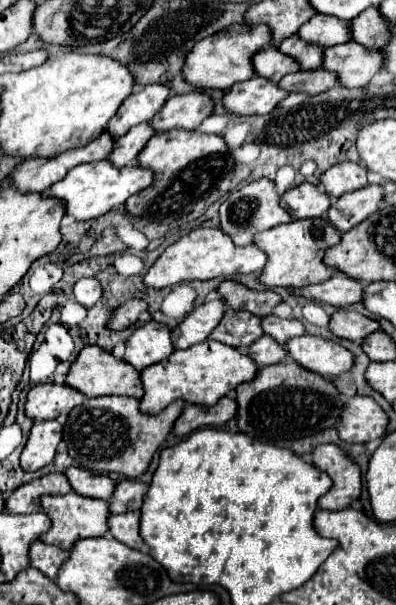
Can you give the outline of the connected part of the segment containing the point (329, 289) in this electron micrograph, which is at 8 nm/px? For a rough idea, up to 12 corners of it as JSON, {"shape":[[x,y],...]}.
{"shape":[[336,273],[320,285],[294,289],[336,307],[364,299],[362,283]]}

